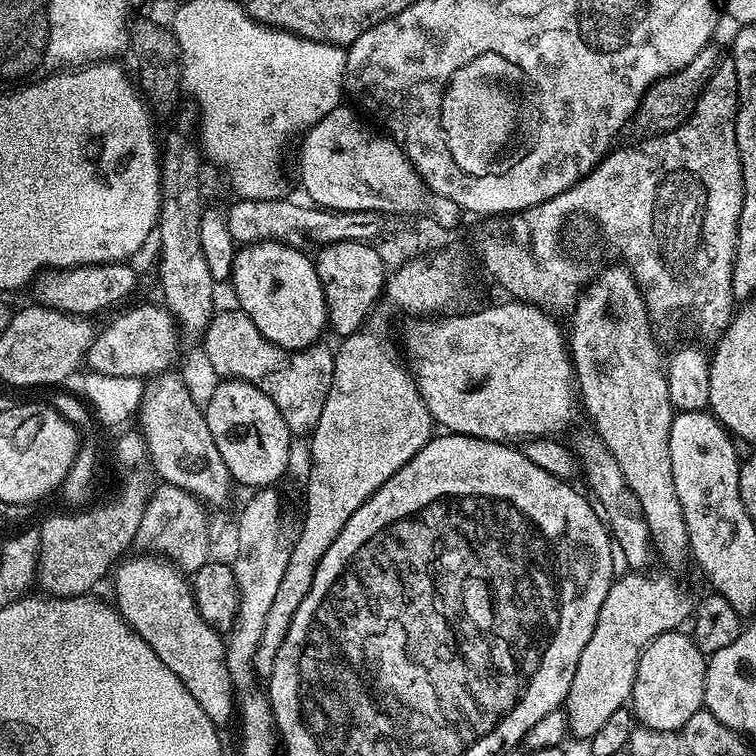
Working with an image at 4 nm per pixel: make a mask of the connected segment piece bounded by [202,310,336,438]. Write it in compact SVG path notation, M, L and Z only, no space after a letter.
M239 310L217 311L204 329L202 339L202 349L220 378L245 380L258 386L258 390L262 390L262 394L266 394L274 406L278 406L278 414L282 414L293 437L311 437L318 426L318 418L322 418L322 406L326 406L334 378L336 358L331 347L313 346L303 352L287 352L265 338L258 326L250 322L248 315Z

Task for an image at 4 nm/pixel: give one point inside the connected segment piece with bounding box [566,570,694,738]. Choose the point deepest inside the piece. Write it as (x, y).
(642, 604)

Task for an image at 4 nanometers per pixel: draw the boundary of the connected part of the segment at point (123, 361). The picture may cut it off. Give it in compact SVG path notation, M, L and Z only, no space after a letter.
M159 303L156 304L140 304L137 308L132 308L129 312L114 317L104 329L102 327L99 329L95 340L92 341L92 350L86 357L91 371L101 372L102 374L118 374L119 376L151 378L169 371L173 367L172 363L176 359L177 361L181 359L181 329L178 327L178 321L167 308Z

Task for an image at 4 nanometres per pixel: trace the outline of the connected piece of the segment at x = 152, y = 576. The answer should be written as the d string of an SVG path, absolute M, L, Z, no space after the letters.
M144 554L121 559L111 573L116 591L114 607L120 617L182 678L182 686L190 690L190 698L217 726L233 719L238 701L226 666L226 640L198 614L189 577L171 559L160 554Z

